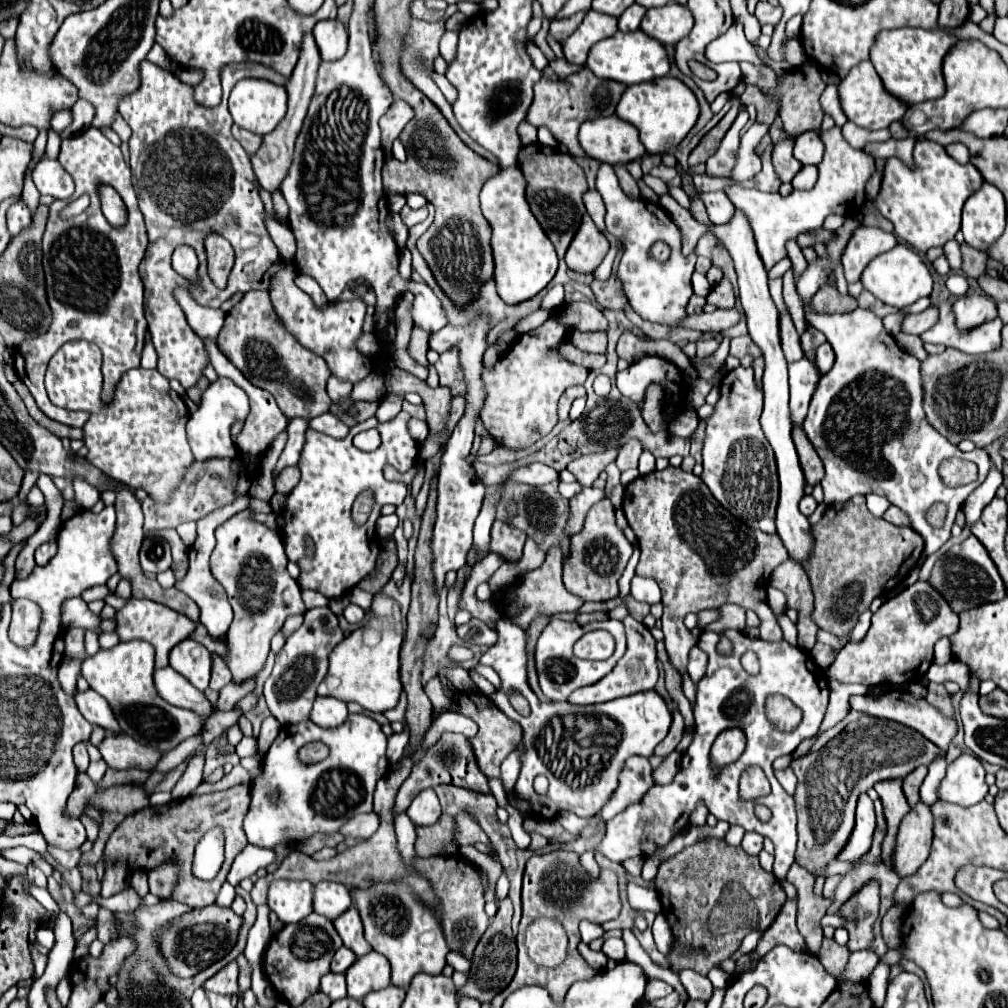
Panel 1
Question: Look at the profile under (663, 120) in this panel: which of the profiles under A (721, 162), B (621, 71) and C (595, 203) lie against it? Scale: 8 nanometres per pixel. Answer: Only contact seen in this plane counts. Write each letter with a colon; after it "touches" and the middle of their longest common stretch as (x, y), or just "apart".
A: apart
B: touches (648, 80)
C: apart

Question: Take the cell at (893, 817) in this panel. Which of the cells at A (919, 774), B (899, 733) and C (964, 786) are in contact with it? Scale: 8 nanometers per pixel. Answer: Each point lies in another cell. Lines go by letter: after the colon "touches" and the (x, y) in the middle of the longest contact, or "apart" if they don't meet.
A: touches (904, 794)
B: touches (887, 779)
C: apart

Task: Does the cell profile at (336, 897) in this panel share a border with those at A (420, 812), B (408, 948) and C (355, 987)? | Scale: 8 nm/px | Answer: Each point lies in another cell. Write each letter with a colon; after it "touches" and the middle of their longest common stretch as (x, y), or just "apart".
A: apart
B: touches (351, 896)
C: apart

